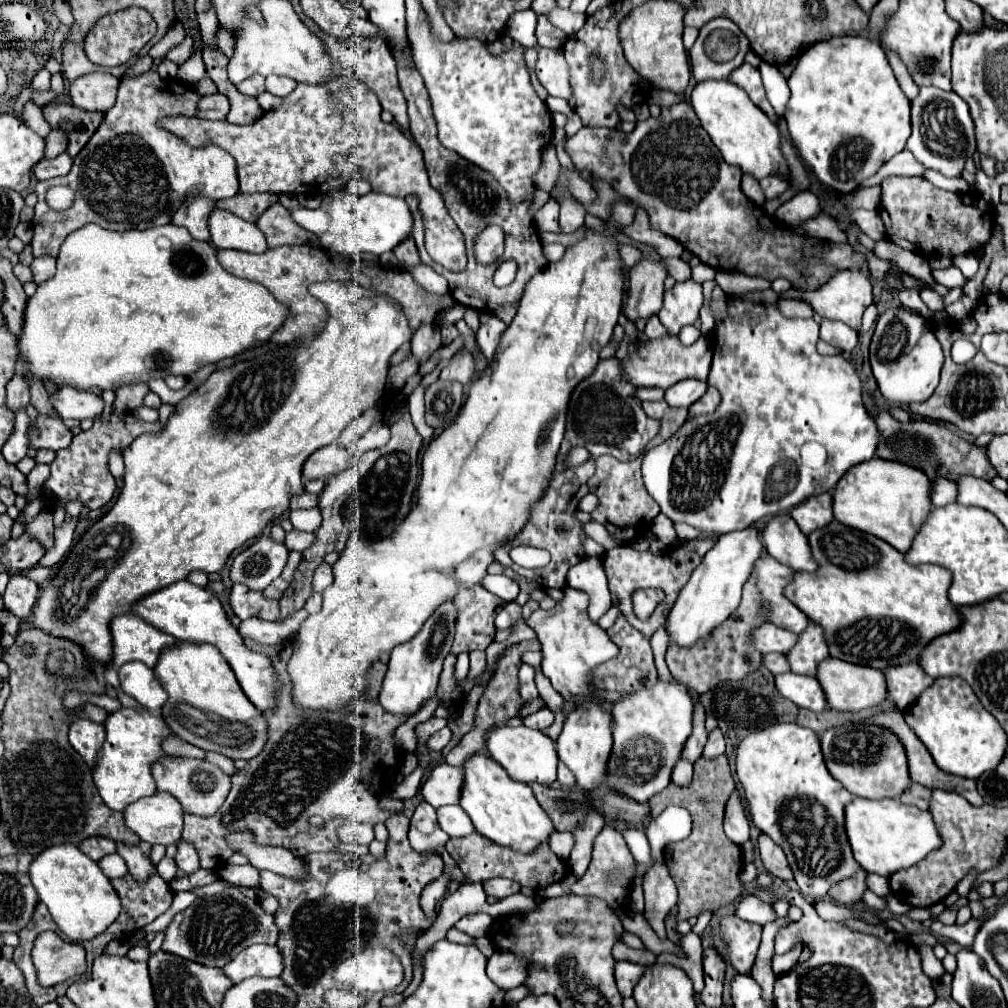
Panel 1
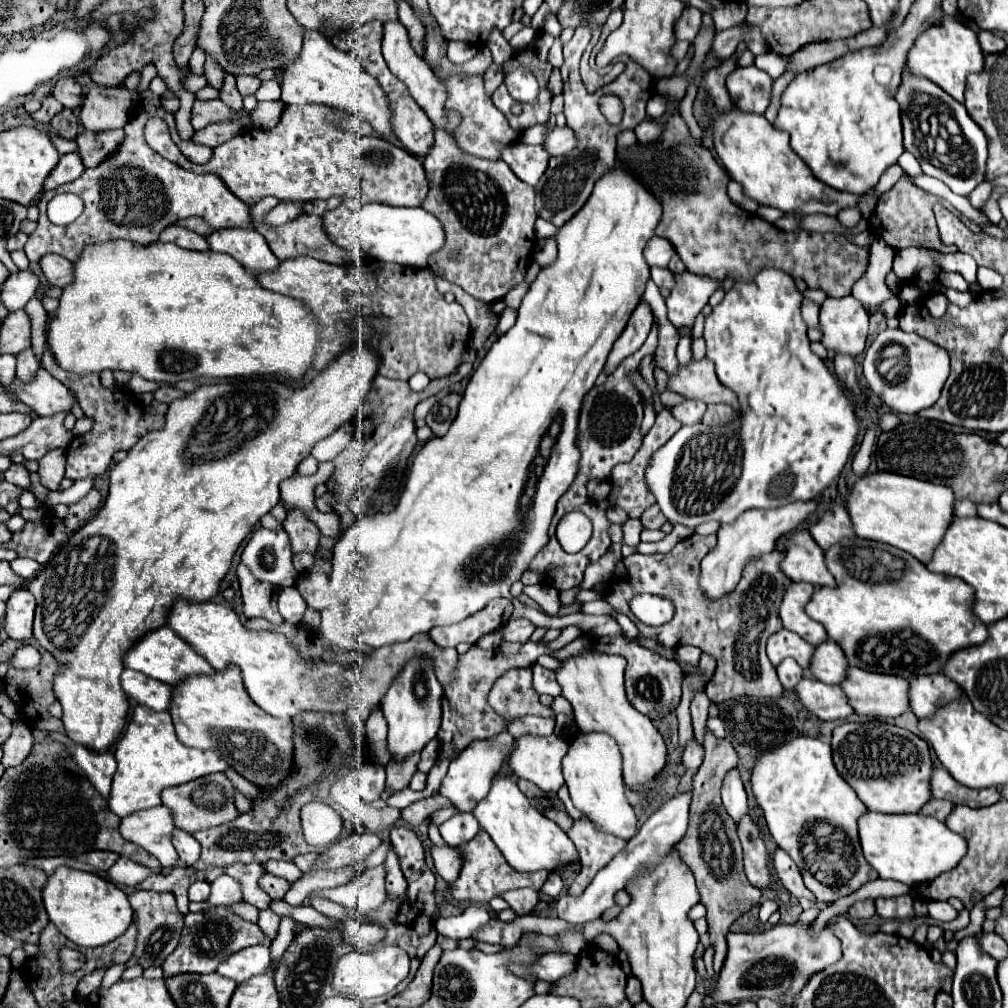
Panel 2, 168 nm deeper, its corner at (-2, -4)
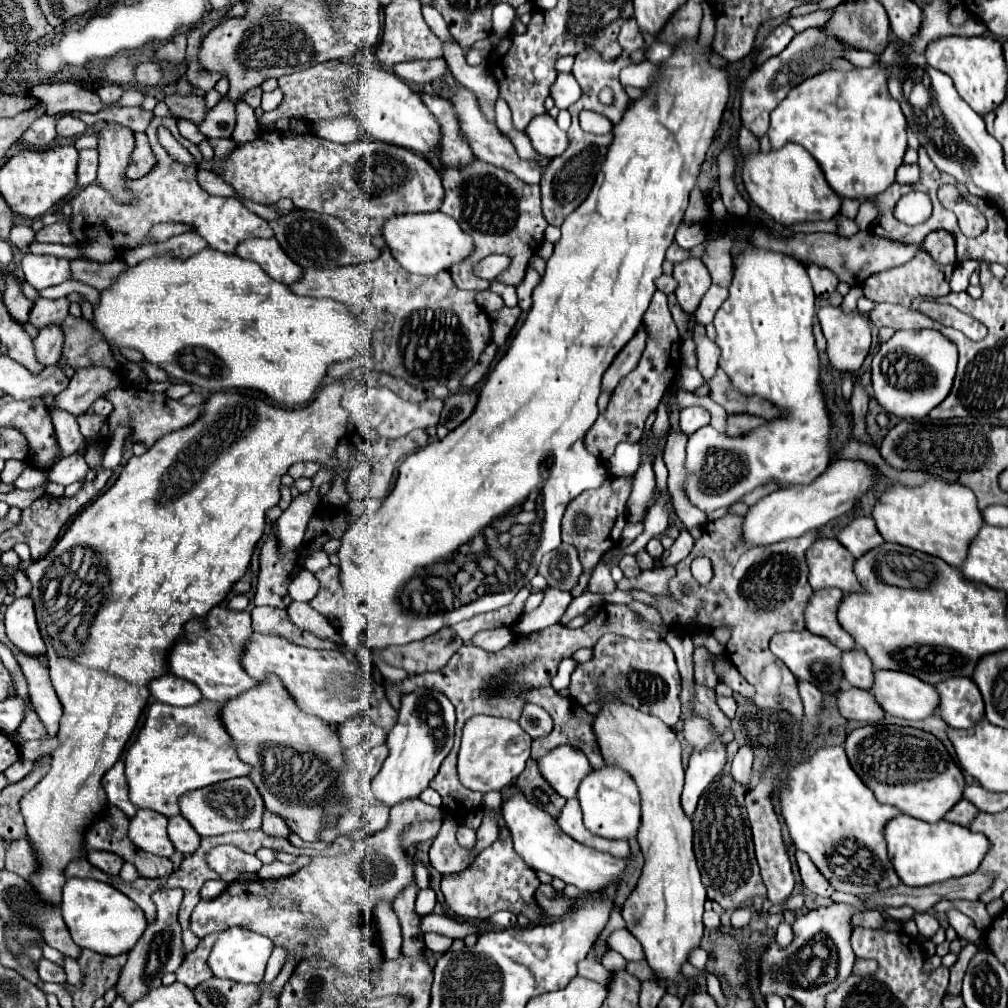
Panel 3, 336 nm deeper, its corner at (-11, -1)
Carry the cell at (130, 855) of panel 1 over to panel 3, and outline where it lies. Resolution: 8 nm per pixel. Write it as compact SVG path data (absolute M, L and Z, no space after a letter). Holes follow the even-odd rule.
M158 890L156 894L152 894L152 900L158 906L158 918L152 926L146 928L144 938L140 938L140 944L136 944L130 950L128 960L116 982L116 992L118 996L124 998L128 1006L144 998L144 994L148 994L150 990L162 986L162 976L174 972L184 960L184 954L180 954L180 924L178 924L182 890Z

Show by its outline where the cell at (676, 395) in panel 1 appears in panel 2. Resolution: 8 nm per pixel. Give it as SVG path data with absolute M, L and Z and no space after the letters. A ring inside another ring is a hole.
M685 399L683 403L671 407L671 413L683 425L695 425L701 421L701 417L705 413L705 403L699 399Z

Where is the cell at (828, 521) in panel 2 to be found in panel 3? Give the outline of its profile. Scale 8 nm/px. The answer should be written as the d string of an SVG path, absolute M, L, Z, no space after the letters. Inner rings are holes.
M856 518L852 520L846 528L842 528L838 532L838 542L842 546L846 546L856 558L864 556L866 552L870 552L872 548L880 546L884 542L884 538L880 536L880 532L876 530L876 524L872 518Z

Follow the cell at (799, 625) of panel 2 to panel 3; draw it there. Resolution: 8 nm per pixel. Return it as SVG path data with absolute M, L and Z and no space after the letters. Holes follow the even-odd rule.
M824 588L824 590L814 592L814 596L808 600L806 614L804 614L806 628L812 634L828 638L840 650L854 650L856 648L854 638L840 626L840 622L836 618L842 596L844 596L844 592L838 588Z

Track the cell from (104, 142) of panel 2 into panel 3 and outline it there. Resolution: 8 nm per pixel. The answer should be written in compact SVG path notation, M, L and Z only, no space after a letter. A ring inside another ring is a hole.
M136 134L136 146L132 152L132 162L128 168L128 178L142 178L156 166L156 158L152 154L152 146L146 138L146 134Z

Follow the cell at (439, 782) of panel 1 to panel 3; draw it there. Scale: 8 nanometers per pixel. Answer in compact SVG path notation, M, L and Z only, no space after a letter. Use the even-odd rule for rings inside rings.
M472 716L462 728L462 746L458 752L458 778L476 792L502 790L524 770L530 758L532 738L520 728L518 722L494 716Z

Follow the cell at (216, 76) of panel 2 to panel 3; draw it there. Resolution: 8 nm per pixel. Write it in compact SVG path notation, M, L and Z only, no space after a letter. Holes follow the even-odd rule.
M224 96L218 102L218 106L208 112L208 116L202 120L198 128L206 138L230 138L234 132L234 122L236 122L234 102L230 102Z

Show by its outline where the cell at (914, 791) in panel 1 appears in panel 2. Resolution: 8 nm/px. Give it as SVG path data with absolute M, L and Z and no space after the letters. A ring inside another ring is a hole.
M931 799L931 801L927 801L927 803L921 807L919 813L931 815L931 817L935 817L935 819L939 819L939 821L945 821L945 817L951 813L951 809L953 809L953 803L951 803L951 801Z

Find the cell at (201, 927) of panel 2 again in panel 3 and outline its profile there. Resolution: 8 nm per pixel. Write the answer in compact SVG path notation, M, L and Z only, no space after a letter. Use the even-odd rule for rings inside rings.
M218 932L210 934L208 938L202 938L200 946L192 954L188 954L188 958L184 958L182 966L176 970L178 982L182 982L194 990L196 986L200 986L202 982L212 978L212 972L208 970L206 960L208 960L208 954L210 954L216 938L218 938Z

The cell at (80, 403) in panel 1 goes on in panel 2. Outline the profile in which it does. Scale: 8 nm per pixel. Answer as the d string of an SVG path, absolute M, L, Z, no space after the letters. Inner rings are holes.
M45 369L37 371L31 385L19 385L19 381L15 379L11 387L17 393L19 401L33 407L37 415L57 415L59 411L69 413L75 403L71 391Z

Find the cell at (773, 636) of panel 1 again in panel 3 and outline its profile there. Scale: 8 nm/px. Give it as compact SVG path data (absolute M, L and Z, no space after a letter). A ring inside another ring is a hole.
M802 630L802 632L780 632L776 636L772 636L770 640L770 650L774 656L778 656L788 668L790 672L802 680L802 682L812 682L816 684L816 688L820 688L826 694L834 694L846 688L846 678L840 666L840 656L842 650L836 648L830 640L820 638L816 634L812 634L810 630Z

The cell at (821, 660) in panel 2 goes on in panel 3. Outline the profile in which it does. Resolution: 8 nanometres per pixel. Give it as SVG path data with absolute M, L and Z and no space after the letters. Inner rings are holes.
M852 650L852 652L844 652L842 654L842 662L844 662L844 678L862 690L870 690L872 682L874 682L874 668L872 668L872 660L868 658L868 654L864 650Z

